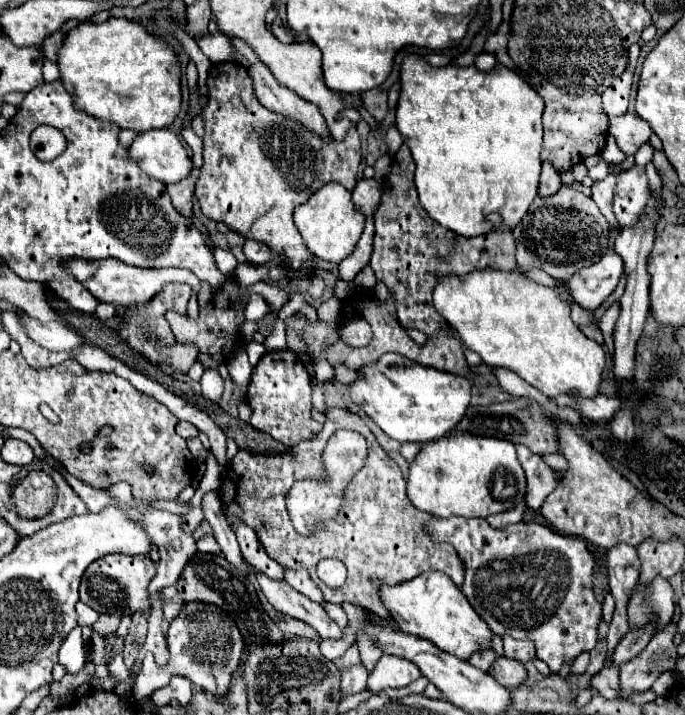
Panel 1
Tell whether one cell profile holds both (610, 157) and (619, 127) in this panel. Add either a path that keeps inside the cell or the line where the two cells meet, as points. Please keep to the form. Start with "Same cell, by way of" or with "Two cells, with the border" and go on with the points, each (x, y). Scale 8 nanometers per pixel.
Two cells, with the border (609, 134), (614, 136), (614, 138), (616, 139), (616, 144), (618, 144), (618, 148), (620, 148), (622, 153), (624, 153), (626, 159)

